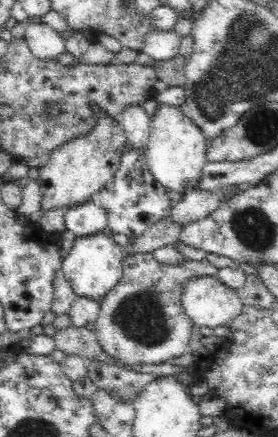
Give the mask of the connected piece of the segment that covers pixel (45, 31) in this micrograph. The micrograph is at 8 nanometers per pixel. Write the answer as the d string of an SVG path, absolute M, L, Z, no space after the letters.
M30 20L26 25L24 38L37 59L55 60L58 55L66 51L64 37L48 24Z

